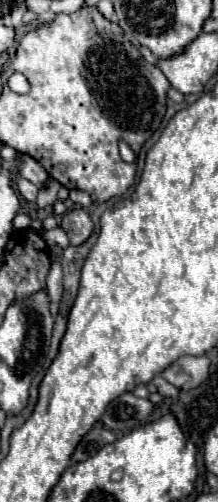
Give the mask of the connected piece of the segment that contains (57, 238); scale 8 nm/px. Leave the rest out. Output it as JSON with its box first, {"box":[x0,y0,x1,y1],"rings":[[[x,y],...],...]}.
{"box":[44,227,70,249],"rings":[[[56,227],[56,229],[52,229],[52,231],[46,231],[44,233],[44,239],[46,239],[46,243],[52,247],[52,245],[60,245],[62,249],[66,249],[70,243],[68,243],[68,237],[66,237],[66,233],[60,229],[60,227]]]}

